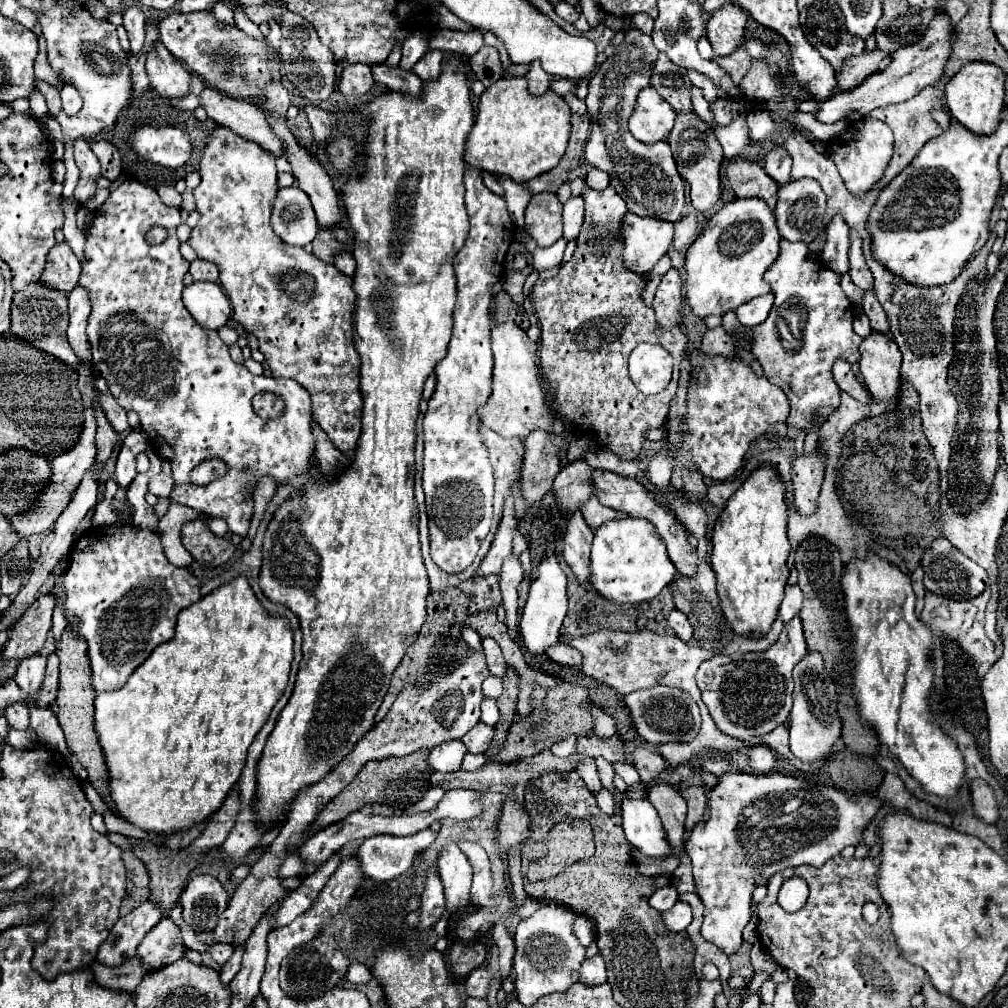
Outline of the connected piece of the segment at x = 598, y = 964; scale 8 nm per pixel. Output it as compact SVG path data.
M600 954L586 958L580 966L580 982L588 984L588 986L596 986L596 984L604 984L606 982L606 966Z

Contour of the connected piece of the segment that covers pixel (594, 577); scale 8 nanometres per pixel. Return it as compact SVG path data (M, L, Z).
M642 518L608 520L594 532L590 552L590 584L612 604L638 604L660 594L676 576L666 546L656 536L654 526Z

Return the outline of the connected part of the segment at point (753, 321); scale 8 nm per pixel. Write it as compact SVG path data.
M768 292L766 296L762 298L754 298L746 304L742 304L736 314L738 314L738 320L744 324L744 326L758 326L760 322L766 320L766 316L770 314L770 308L774 306L774 294Z

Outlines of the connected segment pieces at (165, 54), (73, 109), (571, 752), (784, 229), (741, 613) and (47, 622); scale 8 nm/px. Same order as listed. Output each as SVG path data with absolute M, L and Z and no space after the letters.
M158 40L148 52L146 58L146 72L150 78L150 84L154 90L158 90L162 96L184 96L188 94L188 80L190 72L182 62L178 62L166 46Z
M64 86L60 90L60 96L62 96L62 110L68 114L68 116L74 116L80 112L82 108L82 98L78 96L78 92L72 88L72 86Z
M564 738L552 744L552 754L560 758L572 758L576 756L576 750L578 750L578 738Z
M802 178L782 186L778 192L778 206L774 210L782 238L786 238L788 242L798 242L798 240L806 244L814 242L824 226L822 220L826 216L826 202L828 202L828 196L824 194L824 190L818 186L816 180Z
M760 466L750 474L750 478L732 494L720 518L716 520L712 532L712 570L716 572L716 592L720 600L720 608L724 612L724 620L732 628L734 634L742 636L742 632L750 632L754 638L762 638L768 634L772 622L778 616L778 606L782 602L784 586L790 576L786 566L790 542L786 538L786 520L788 508L784 502L784 484L778 480L778 474L770 466Z
M48 594L36 598L26 614L14 624L12 636L6 642L2 656L6 660L22 660L38 654L46 642L46 634L52 628L52 610L56 602Z

